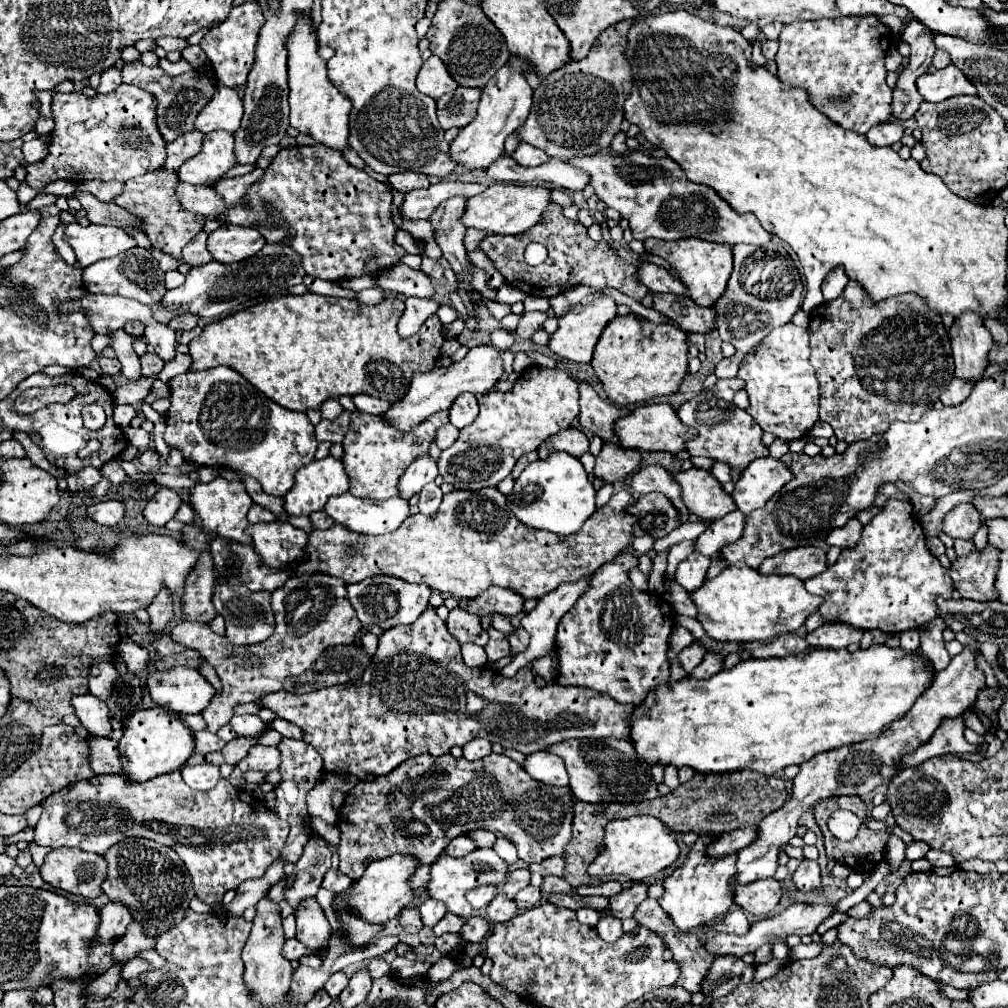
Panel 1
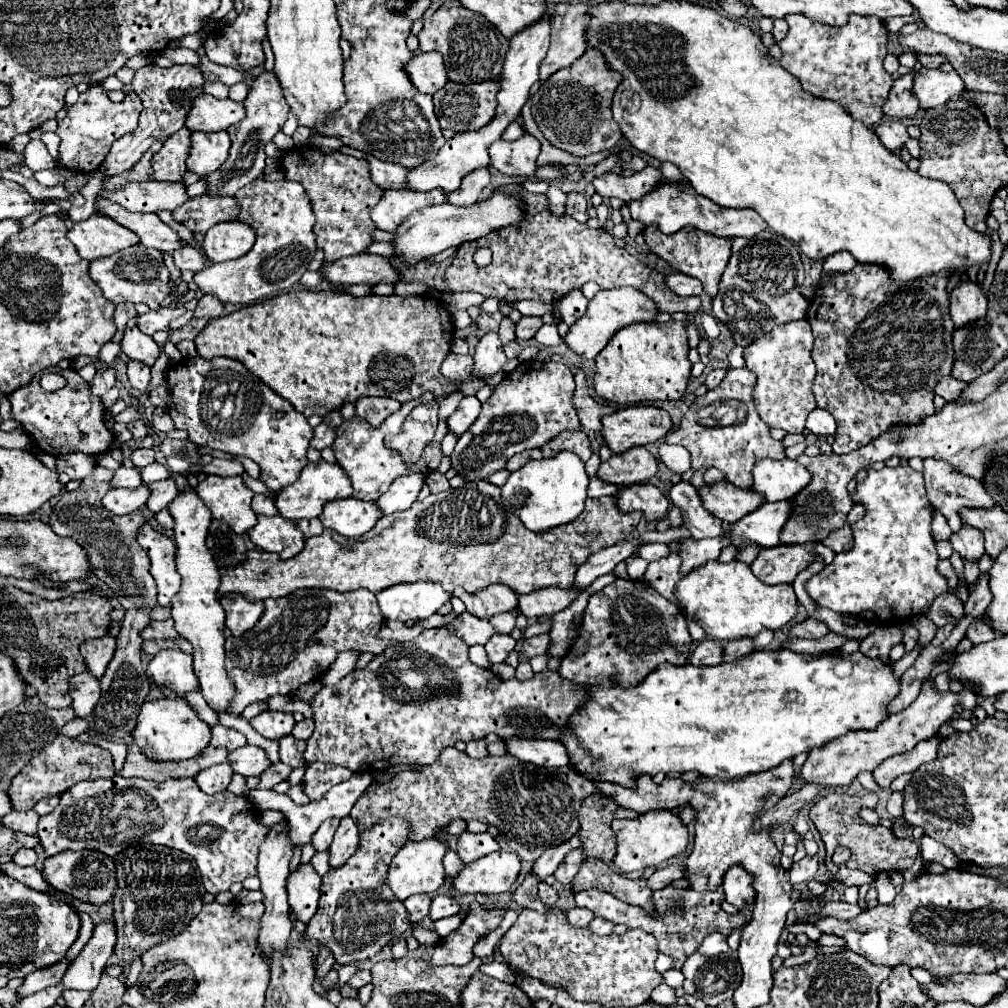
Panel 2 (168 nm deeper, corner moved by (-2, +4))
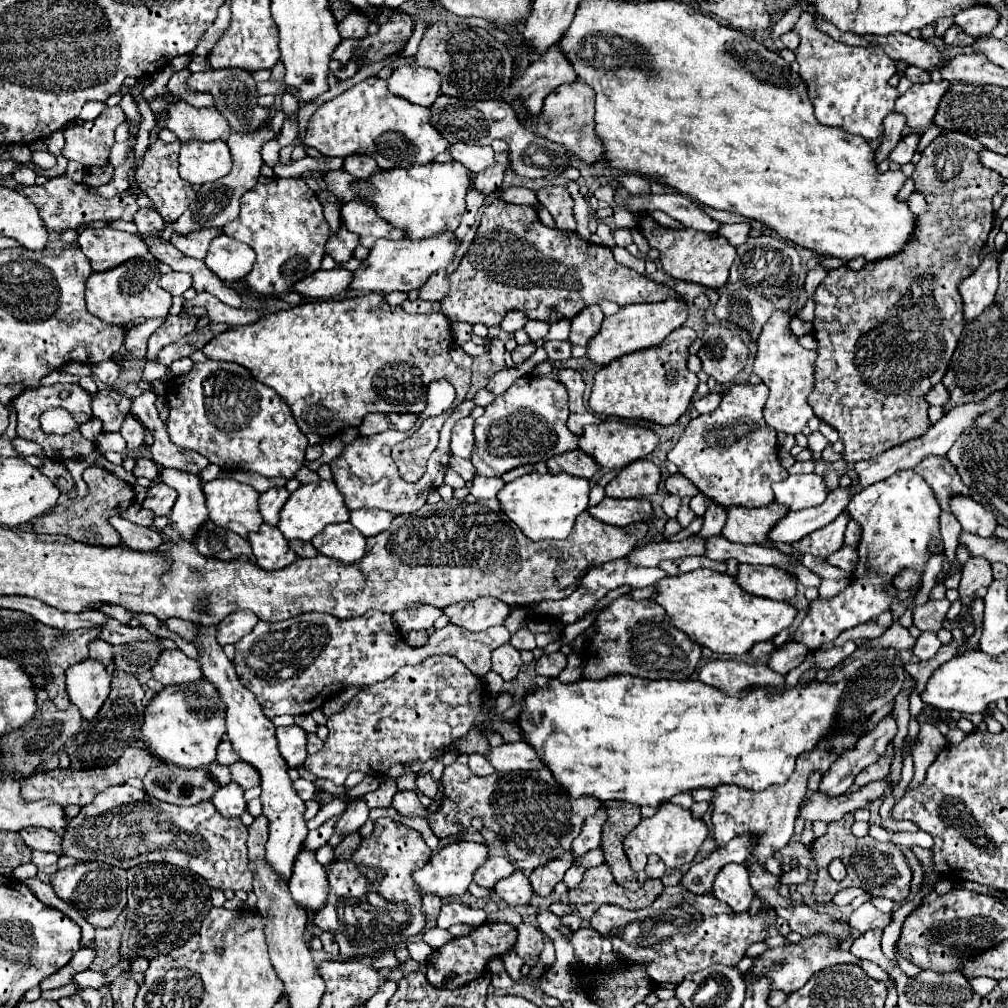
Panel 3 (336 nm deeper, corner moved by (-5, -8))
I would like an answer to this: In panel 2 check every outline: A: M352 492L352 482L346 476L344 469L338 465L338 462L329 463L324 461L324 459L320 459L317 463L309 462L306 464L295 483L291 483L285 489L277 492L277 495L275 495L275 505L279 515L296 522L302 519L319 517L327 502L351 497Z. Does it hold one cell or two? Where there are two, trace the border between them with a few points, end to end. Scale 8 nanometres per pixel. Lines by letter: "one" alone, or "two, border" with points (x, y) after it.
A: one

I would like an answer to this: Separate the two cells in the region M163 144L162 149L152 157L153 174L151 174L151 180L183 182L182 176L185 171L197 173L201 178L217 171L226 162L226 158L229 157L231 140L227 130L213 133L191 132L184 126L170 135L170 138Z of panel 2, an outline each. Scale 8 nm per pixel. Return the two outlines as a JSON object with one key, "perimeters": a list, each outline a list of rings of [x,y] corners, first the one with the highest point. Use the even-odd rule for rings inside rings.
{"perimeters":[[[[185,126],[170,135],[170,138],[163,143],[162,149],[156,152],[151,160],[153,174],[151,180],[163,182],[183,182],[182,176],[187,171],[186,160],[188,160],[190,150],[192,150],[192,132]]],[[[227,130],[222,132],[192,132],[192,150],[186,160],[187,171],[206,177],[217,171],[229,157],[231,140]]]]}

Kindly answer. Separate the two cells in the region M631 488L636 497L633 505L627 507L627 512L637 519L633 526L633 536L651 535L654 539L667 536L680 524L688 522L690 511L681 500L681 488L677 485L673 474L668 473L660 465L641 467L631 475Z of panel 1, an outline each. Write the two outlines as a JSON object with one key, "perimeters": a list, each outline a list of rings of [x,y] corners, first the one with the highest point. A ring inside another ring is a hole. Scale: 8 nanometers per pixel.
{"perimeters":[[[[660,465],[641,467],[637,473],[631,475],[631,488],[636,496],[643,496],[650,492],[659,492],[668,497],[679,512],[680,523],[688,522],[690,511],[681,500],[681,488],[677,485],[673,474],[668,473]]],[[[650,492],[634,497],[633,505],[627,512],[637,519],[633,536],[651,535],[654,539],[667,536],[679,527],[679,512],[668,497],[659,492]]]]}

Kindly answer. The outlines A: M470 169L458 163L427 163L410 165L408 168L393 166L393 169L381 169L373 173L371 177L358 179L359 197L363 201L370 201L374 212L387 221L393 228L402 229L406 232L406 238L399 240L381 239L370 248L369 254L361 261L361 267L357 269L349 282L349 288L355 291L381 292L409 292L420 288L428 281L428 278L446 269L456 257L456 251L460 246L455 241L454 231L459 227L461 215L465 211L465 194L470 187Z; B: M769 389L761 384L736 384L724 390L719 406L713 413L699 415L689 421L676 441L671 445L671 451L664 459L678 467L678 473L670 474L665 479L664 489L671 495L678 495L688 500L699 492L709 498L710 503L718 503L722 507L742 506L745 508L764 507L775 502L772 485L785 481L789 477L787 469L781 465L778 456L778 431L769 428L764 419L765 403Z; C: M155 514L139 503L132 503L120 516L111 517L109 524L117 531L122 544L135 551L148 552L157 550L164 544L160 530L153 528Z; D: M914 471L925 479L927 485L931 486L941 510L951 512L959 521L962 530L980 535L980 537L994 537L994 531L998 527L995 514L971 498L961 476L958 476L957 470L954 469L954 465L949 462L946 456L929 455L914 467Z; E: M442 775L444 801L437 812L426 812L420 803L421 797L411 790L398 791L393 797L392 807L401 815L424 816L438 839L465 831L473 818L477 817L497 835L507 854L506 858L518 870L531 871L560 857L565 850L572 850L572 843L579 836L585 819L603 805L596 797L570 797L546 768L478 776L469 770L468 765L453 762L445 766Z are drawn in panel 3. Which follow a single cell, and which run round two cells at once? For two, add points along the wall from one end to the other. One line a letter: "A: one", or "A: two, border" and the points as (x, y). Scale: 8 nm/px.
A: two, border (453, 232), (445, 231), (438, 235), (419, 239), (406, 238)
B: two, border (678, 472), (686, 476), (699, 491)
C: two, border (120, 516), (136, 524), (152, 528)
D: two, border (969, 496), (955, 492), (948, 500), (950, 511)
E: one

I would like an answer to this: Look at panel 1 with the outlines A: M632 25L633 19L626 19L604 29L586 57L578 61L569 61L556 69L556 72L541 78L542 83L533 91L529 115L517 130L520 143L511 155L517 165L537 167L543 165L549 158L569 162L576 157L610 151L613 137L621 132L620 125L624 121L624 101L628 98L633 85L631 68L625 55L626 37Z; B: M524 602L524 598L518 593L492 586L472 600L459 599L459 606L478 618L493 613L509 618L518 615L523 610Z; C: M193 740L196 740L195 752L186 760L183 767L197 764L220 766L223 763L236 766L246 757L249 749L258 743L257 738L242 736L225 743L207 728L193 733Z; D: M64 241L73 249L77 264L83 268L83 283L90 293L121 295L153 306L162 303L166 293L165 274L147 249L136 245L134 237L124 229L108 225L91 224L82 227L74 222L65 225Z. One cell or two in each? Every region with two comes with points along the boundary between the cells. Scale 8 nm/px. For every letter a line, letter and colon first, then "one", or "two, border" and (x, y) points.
A: two, border (520, 142), (525, 141), (533, 144), (549, 157)
B: one
C: two, border (226, 743), (220, 750), (205, 753), (195, 752)
D: two, border (137, 246), (128, 248), (114, 256), (96, 260), (83, 268)

